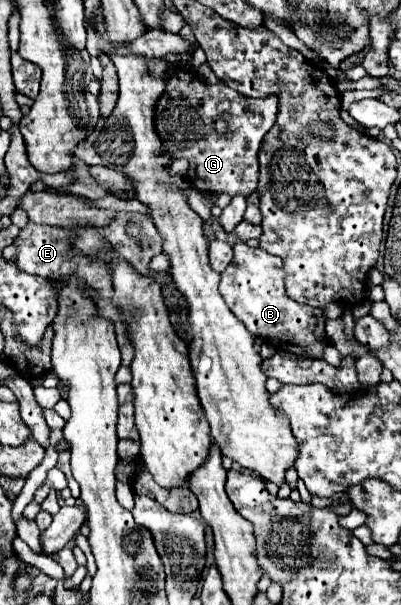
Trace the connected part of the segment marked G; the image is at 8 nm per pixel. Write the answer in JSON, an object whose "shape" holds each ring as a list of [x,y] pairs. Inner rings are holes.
{"shape":[[[175,70],[167,78],[167,88],[155,108],[155,128],[173,160],[185,158],[191,162],[187,178],[201,192],[225,192],[229,196],[251,194],[259,180],[257,150],[263,136],[275,124],[277,98],[245,98],[237,90],[219,84],[205,84],[195,72]],[[223,118],[233,130],[231,136],[219,136],[213,130],[213,120]]]}

